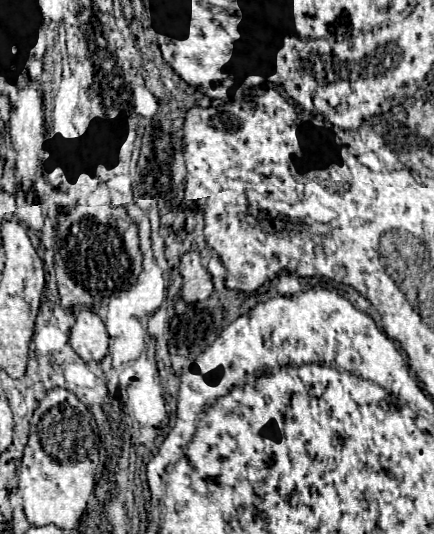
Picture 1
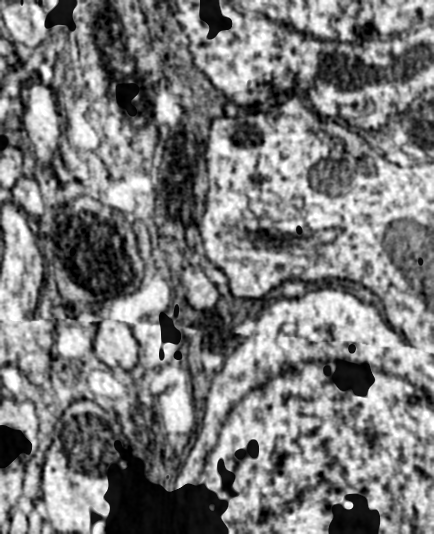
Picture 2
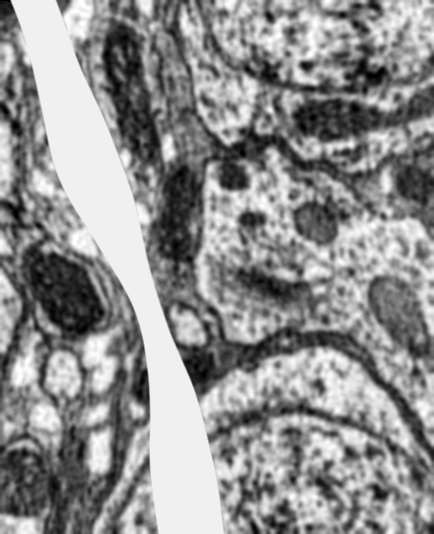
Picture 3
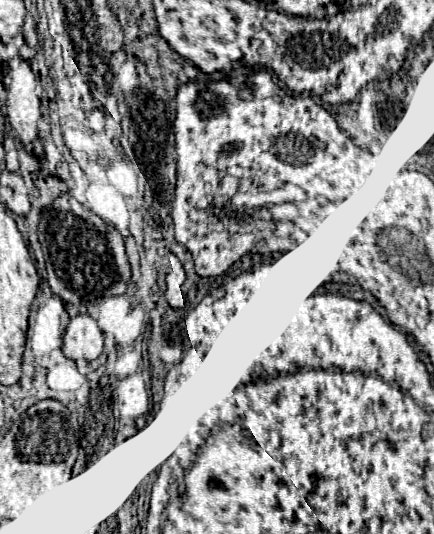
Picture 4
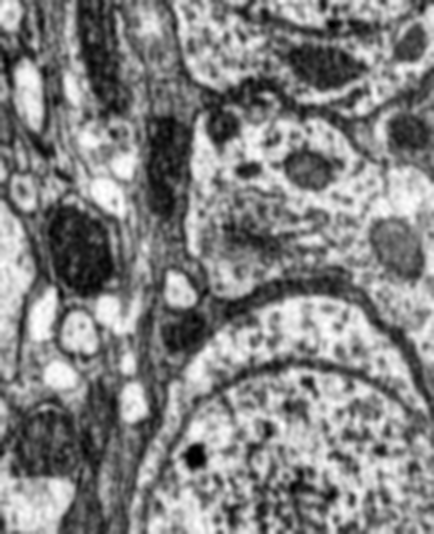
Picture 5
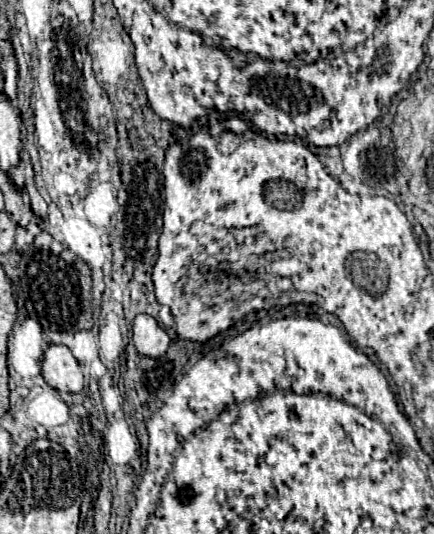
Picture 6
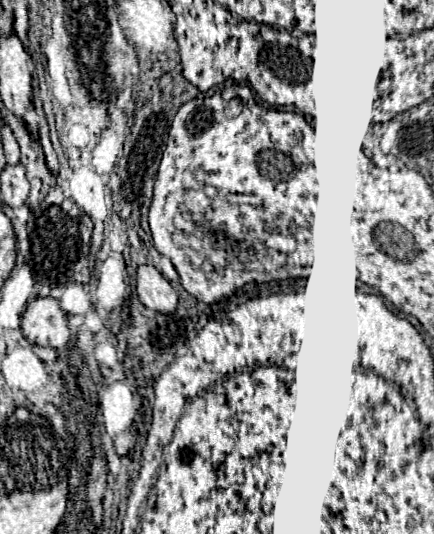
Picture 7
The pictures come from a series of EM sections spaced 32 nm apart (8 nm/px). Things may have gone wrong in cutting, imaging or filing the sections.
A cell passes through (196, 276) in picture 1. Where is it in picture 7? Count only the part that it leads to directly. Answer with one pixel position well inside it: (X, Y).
(156, 293)

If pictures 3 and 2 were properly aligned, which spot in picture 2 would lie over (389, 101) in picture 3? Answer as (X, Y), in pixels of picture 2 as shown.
(384, 57)

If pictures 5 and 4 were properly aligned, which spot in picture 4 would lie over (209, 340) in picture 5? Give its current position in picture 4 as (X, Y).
(191, 315)

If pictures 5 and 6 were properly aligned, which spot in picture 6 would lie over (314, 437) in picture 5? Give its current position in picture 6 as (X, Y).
(304, 465)

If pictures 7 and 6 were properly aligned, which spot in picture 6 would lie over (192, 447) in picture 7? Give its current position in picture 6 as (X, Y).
(191, 488)

